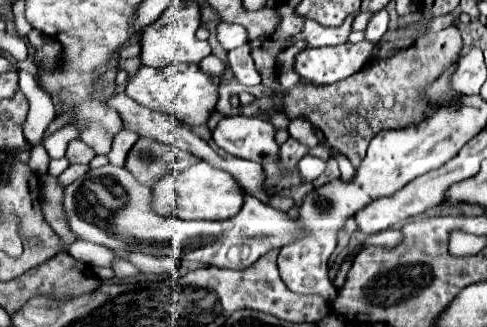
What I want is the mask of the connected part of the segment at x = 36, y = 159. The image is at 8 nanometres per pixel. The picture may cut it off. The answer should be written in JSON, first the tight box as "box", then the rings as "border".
{"box":[30,146,50,174],"border":[[[34,146],[32,148],[32,152],[30,152],[30,168],[32,168],[32,172],[36,172],[36,174],[46,174],[48,172],[48,162],[50,162],[50,156],[46,154],[46,150],[44,150],[44,146]]]}

